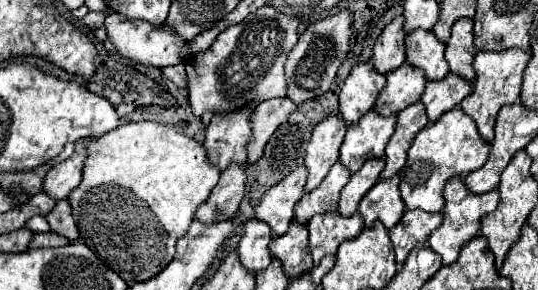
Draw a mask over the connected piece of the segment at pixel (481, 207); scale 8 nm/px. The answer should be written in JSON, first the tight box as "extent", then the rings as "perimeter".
{"extent":[429,176,499,264],"perimeter":[[[463,176],[451,178],[445,186],[445,208],[443,208],[443,224],[429,236],[429,246],[443,258],[443,264],[451,264],[457,260],[459,250],[465,242],[475,238],[481,230],[481,218],[493,212],[499,204],[499,190],[487,194],[473,194],[467,190]]]}

